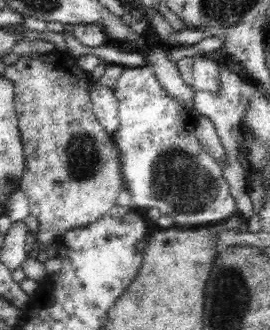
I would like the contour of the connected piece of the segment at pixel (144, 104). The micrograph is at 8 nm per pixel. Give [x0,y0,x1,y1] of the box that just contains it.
[114,66,236,228]

